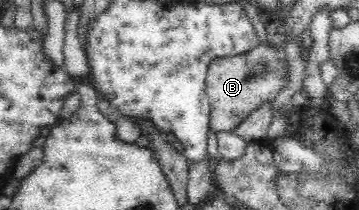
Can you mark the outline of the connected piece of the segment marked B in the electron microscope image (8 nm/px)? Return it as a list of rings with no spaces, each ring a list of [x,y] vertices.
[[[258,40],[258,45],[249,52],[240,53],[237,56],[218,57],[210,61],[205,79],[205,93],[210,101],[210,125],[212,132],[231,132],[242,121],[245,121],[254,109],[269,103],[277,93],[288,83],[289,68],[285,61],[282,47],[272,45],[269,41]]]

